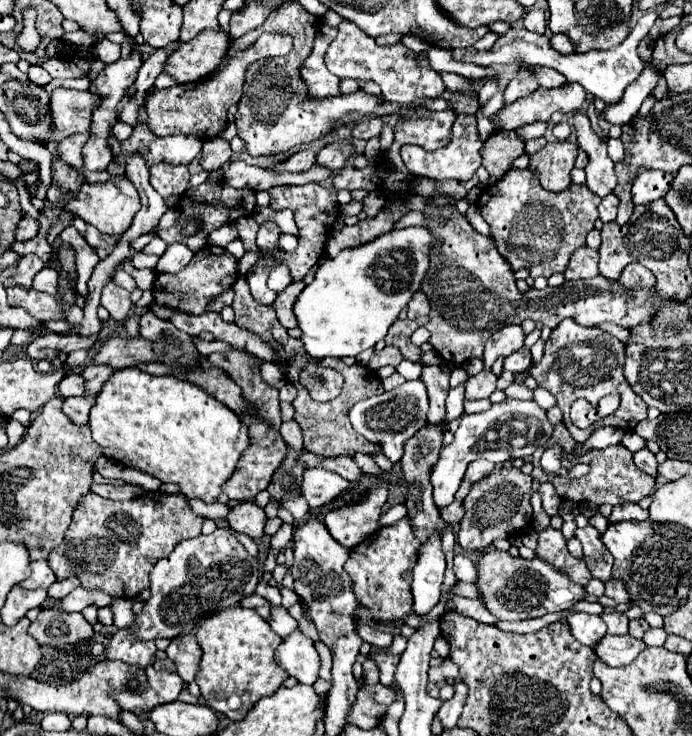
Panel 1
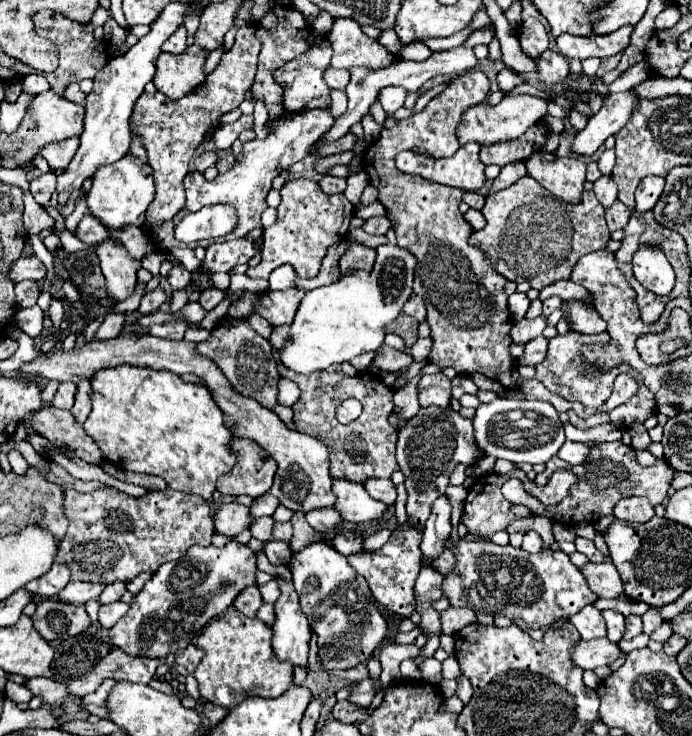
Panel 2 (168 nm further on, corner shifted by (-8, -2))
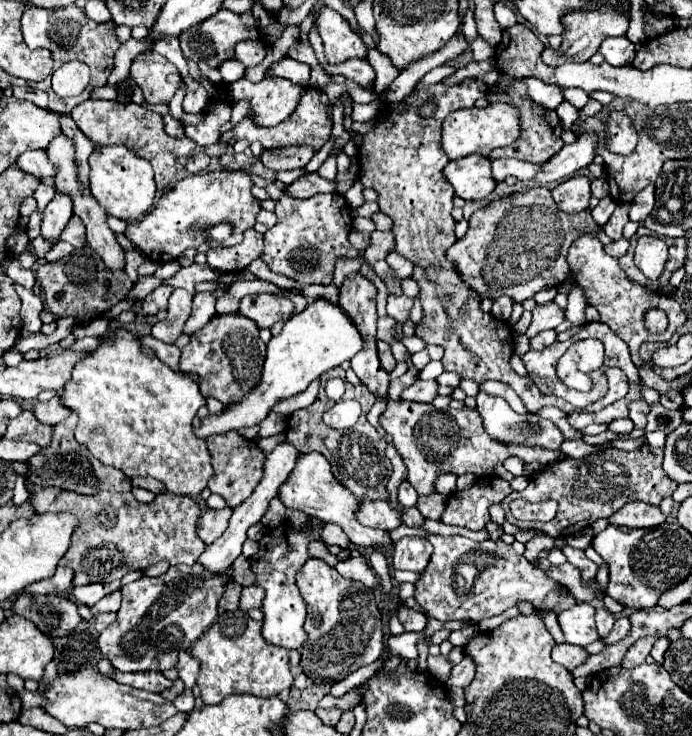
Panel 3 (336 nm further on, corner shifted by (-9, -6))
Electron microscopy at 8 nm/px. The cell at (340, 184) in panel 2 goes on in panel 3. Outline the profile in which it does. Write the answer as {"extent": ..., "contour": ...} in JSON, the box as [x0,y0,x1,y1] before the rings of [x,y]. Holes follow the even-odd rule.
{"extent":[286,172,336,198],"contour":[[[310,172],[310,174],[298,178],[296,182],[292,182],[286,190],[296,198],[310,198],[310,196],[320,194],[320,192],[334,194],[336,192],[336,182],[334,180],[324,180],[318,172]]]}

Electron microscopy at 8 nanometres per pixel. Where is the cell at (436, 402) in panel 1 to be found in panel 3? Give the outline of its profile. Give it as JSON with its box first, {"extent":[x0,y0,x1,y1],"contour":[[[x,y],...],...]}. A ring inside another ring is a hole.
{"extent":[402,380,438,404],"contour":[[[416,380],[412,386],[408,386],[402,392],[402,400],[408,402],[422,402],[422,404],[430,404],[434,398],[438,396],[438,382],[436,380]]]}

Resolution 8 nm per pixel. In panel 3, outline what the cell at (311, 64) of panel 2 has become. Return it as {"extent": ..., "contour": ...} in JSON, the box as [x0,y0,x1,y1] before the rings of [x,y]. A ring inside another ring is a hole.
{"extent":[230,78,306,126],"contour":[[[264,78],[258,84],[238,80],[230,86],[230,90],[232,90],[232,102],[242,98],[248,98],[252,102],[256,124],[276,126],[296,110],[306,86],[294,84],[286,78]]]}

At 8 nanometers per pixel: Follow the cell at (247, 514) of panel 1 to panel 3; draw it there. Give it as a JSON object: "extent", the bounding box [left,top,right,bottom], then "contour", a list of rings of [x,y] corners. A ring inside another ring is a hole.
{"extent":[198,508,232,544],"contour":[[[230,508],[224,510],[206,510],[206,514],[202,514],[200,518],[200,526],[198,526],[198,534],[206,544],[212,544],[214,540],[218,540],[224,530],[228,528],[228,520],[232,516]]]}

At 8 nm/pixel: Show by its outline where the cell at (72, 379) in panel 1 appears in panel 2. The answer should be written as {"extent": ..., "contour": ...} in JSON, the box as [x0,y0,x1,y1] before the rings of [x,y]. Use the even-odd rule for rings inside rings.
{"extent":[51,382,77,410],"contour":[[[63,382],[59,384],[53,400],[51,400],[51,406],[53,408],[63,408],[63,410],[71,410],[73,406],[73,398],[75,398],[75,390],[77,386],[73,382]]]}

